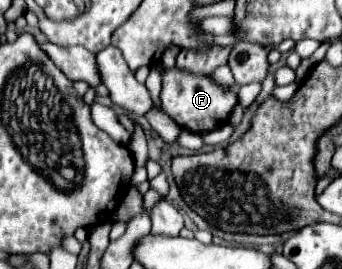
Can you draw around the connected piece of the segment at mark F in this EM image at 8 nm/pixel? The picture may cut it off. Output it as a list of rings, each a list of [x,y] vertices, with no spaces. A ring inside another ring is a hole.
[[[164,69],[162,91],[160,91],[162,111],[170,115],[182,129],[192,133],[208,133],[224,125],[238,103],[238,85],[226,89],[214,77],[204,77],[196,73],[184,73],[184,69]]]

